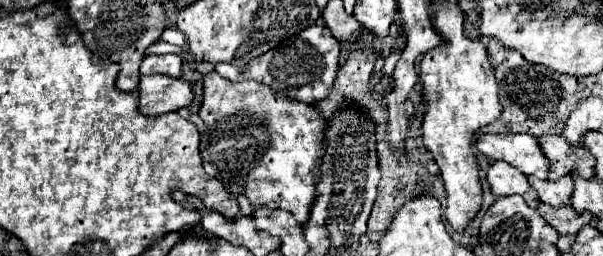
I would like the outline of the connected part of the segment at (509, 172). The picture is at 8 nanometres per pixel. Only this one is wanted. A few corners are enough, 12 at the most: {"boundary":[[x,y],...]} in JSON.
{"boundary":[[494,162],[488,182],[494,196],[520,194],[530,208],[540,204],[526,174]]}

